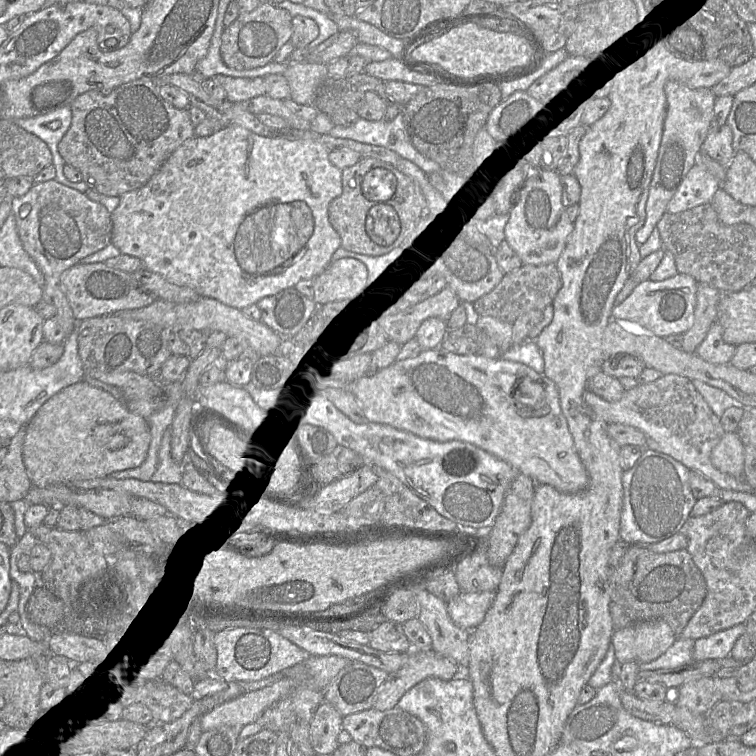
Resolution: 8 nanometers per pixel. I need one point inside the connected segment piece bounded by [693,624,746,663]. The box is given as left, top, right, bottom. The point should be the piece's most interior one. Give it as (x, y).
(717, 646)

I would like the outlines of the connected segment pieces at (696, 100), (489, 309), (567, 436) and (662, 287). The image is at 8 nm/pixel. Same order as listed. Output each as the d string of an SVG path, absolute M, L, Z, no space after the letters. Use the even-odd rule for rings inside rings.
M675 80L667 81L664 90L667 98L667 112L649 185L645 205L645 221L635 234L635 240L639 245L645 243L653 229L656 228L658 221L666 212L668 202L690 168L695 165L696 154L701 150L701 145L709 132L713 108L717 98L709 88L691 89Z
M523 264L521 267L504 274L501 281L489 293L472 304L479 316L492 316L513 324L523 314L533 310L543 311L547 305L552 304L561 286L562 280L556 264Z
M441 348L421 350L415 357L396 360L374 374L362 376L348 390L355 396L371 423L387 424L418 437L440 442L460 440L471 443L509 463L519 473L529 476L535 484L547 484L562 493L580 492L588 484L588 473L575 449L567 420L562 413L556 384L544 373L538 375L525 364L502 357L489 358L480 353L457 355ZM523 378L542 384L543 399L529 407L516 401L518 408L514 411L512 393Z
M681 273L662 281L645 280L638 283L623 302L613 306L612 319L635 322L661 338L683 335L689 329L694 314L697 285L692 276Z

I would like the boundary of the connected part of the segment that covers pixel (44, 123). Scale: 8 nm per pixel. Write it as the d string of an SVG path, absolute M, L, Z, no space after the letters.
M65 105L43 115L8 120L15 122L47 144L52 153L52 164L56 170L56 181L82 193L90 189L83 181L70 181L63 171L65 161L58 150L58 144L71 125L72 111L70 105Z

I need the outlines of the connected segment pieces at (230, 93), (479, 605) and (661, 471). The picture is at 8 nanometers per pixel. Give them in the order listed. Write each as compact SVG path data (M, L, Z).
M216 75L213 80L224 88L226 99L232 103L242 103L254 97L266 95L266 84L263 77L234 78Z
M495 591L460 592L446 603L452 621L466 630L475 629L484 619L495 598Z
M643 448L635 464L622 473L620 539L649 546L679 532L696 502L689 486L690 470L672 457Z

